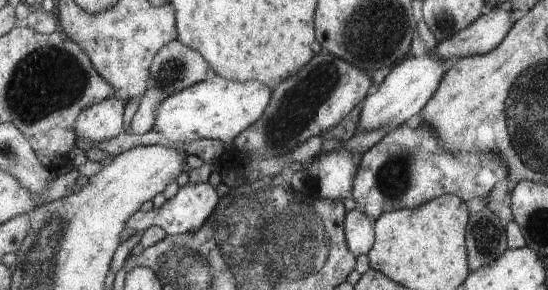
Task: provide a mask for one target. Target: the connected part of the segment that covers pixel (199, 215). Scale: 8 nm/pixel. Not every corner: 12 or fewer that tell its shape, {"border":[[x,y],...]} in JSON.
{"border":[[189,182],[160,208],[138,210],[126,228],[200,230],[216,212],[214,186]]}

